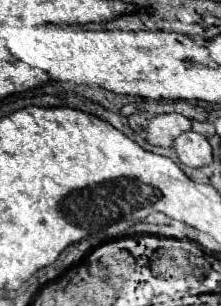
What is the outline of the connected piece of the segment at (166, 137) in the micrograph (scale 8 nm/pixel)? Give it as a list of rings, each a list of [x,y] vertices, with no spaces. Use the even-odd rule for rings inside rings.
[[[179,113],[169,115],[157,115],[149,119],[147,125],[147,143],[159,145],[159,147],[171,147],[173,141],[191,129],[191,121]]]

